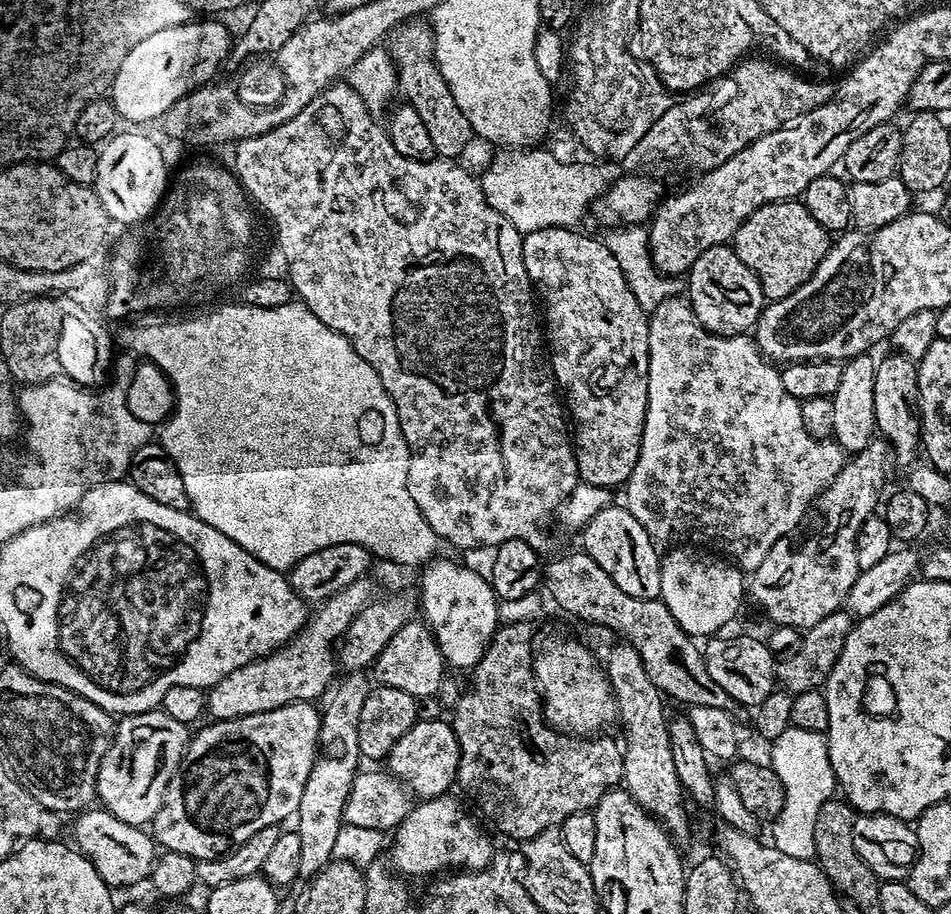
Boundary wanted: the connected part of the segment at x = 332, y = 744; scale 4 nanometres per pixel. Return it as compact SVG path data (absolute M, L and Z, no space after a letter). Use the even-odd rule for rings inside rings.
M364 672L347 673L343 678L327 697L329 700L326 706L323 705L319 732L320 755L317 755L311 768L296 815L296 831L301 843L299 876L309 880L323 871L325 865L333 859L335 839L338 830L344 824L346 798L349 797L353 778L356 777L362 762L358 744L358 724L364 702L371 692L372 682ZM308 864L314 864L310 872L306 872Z

